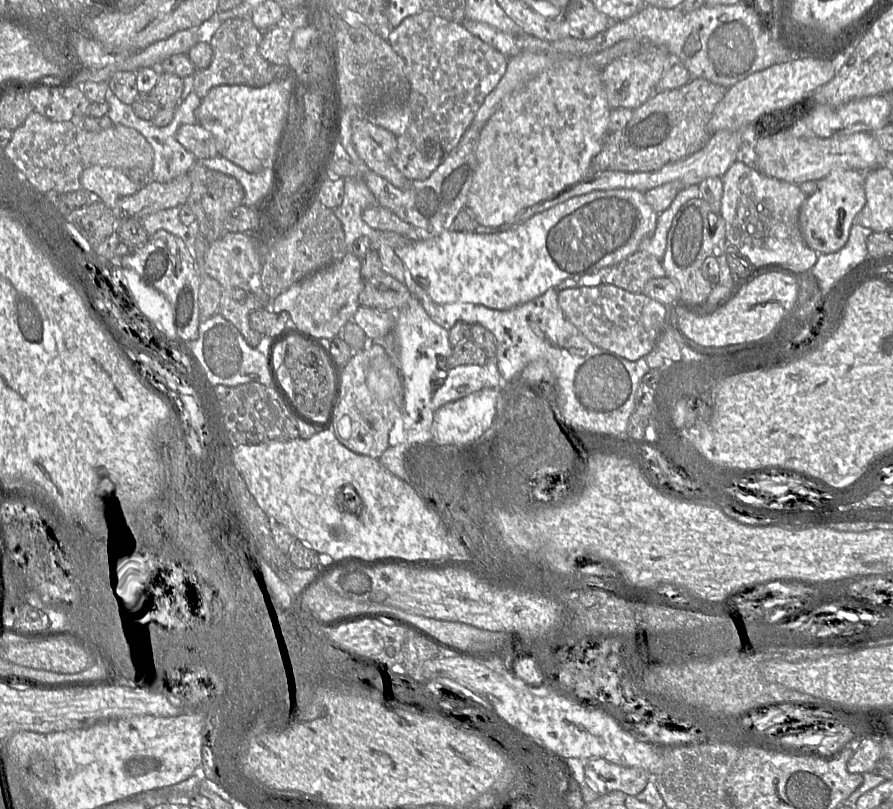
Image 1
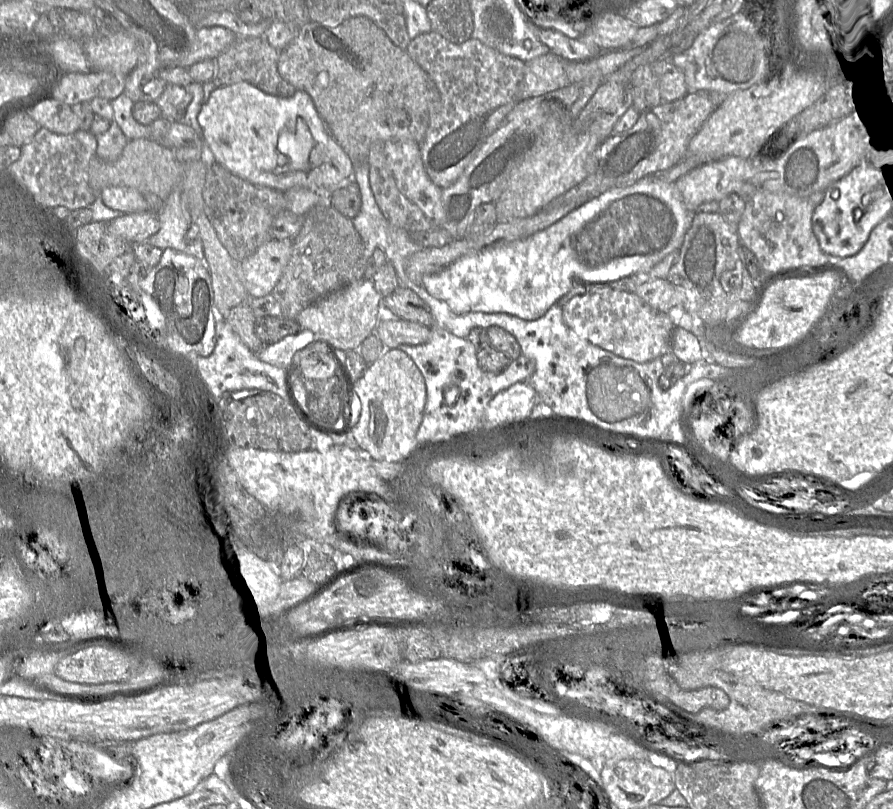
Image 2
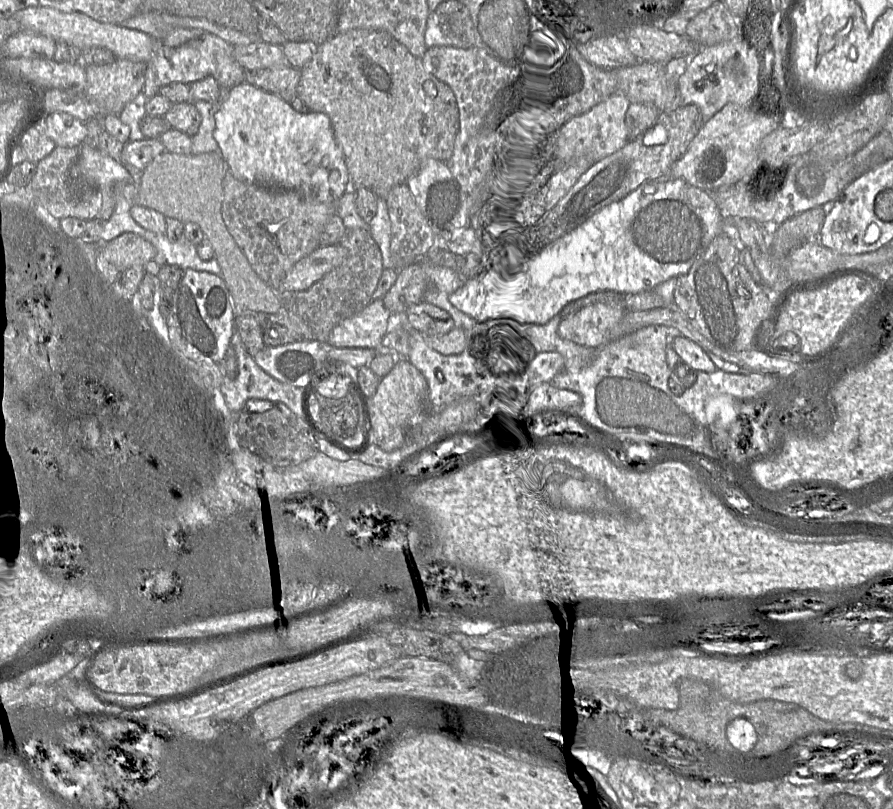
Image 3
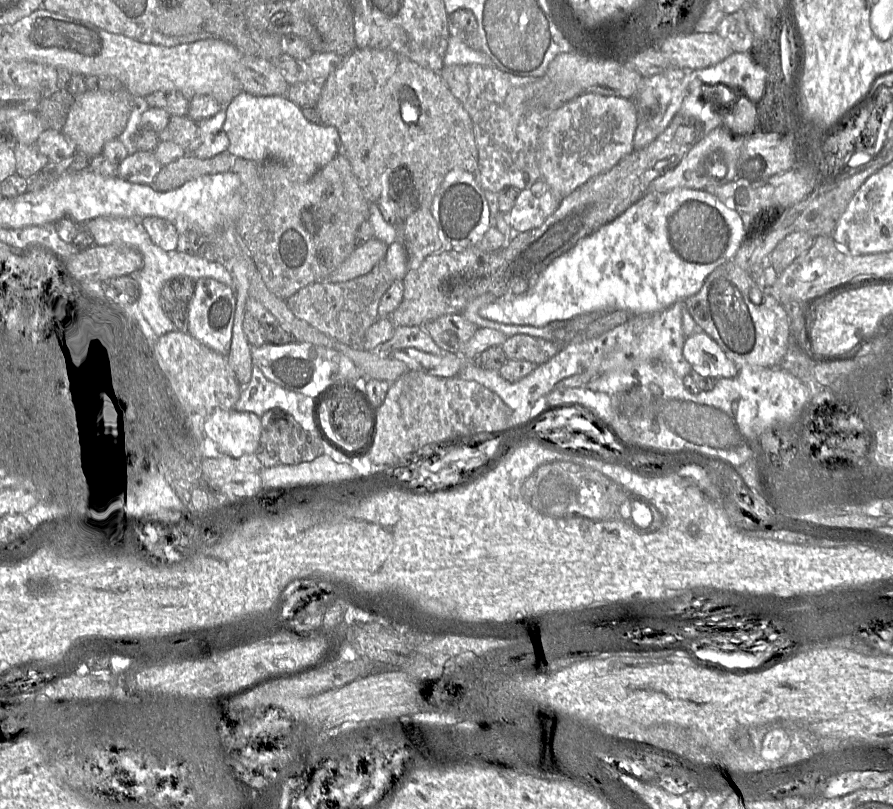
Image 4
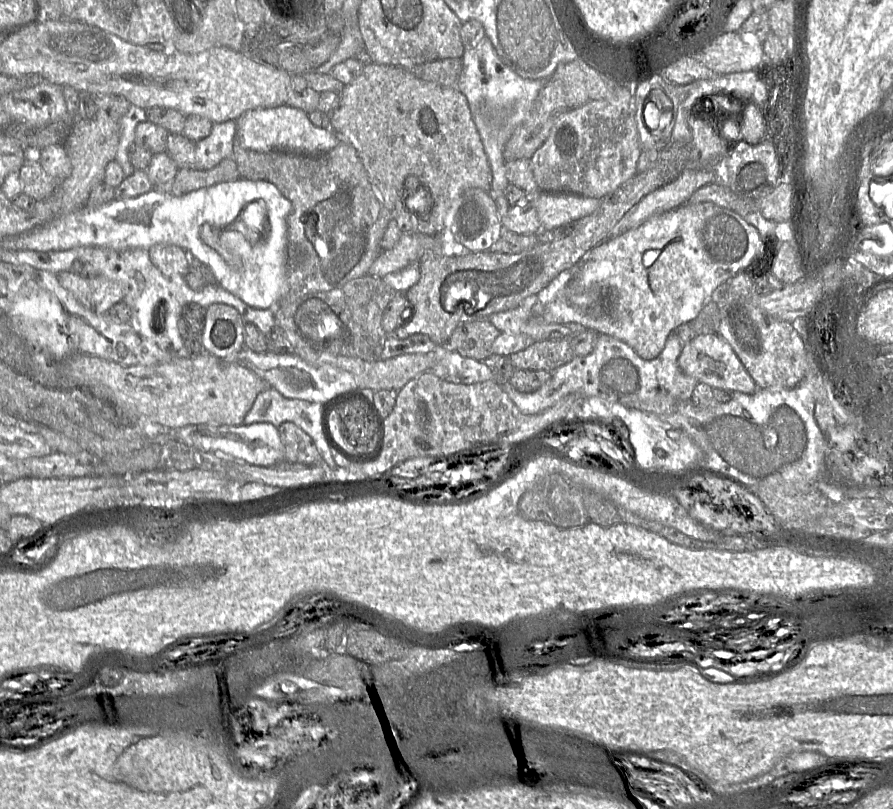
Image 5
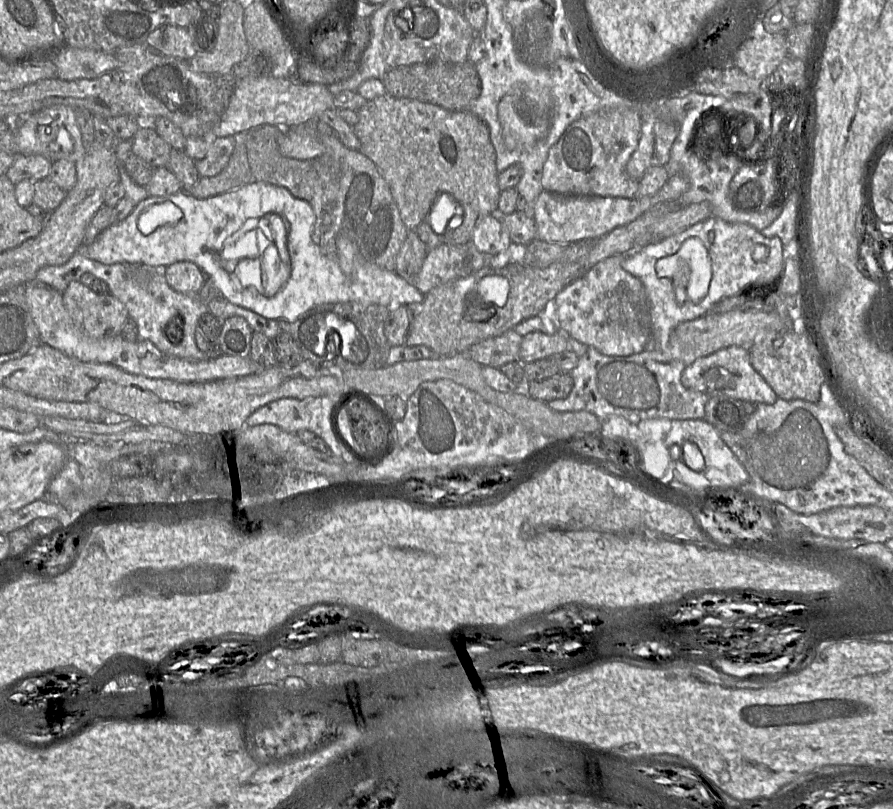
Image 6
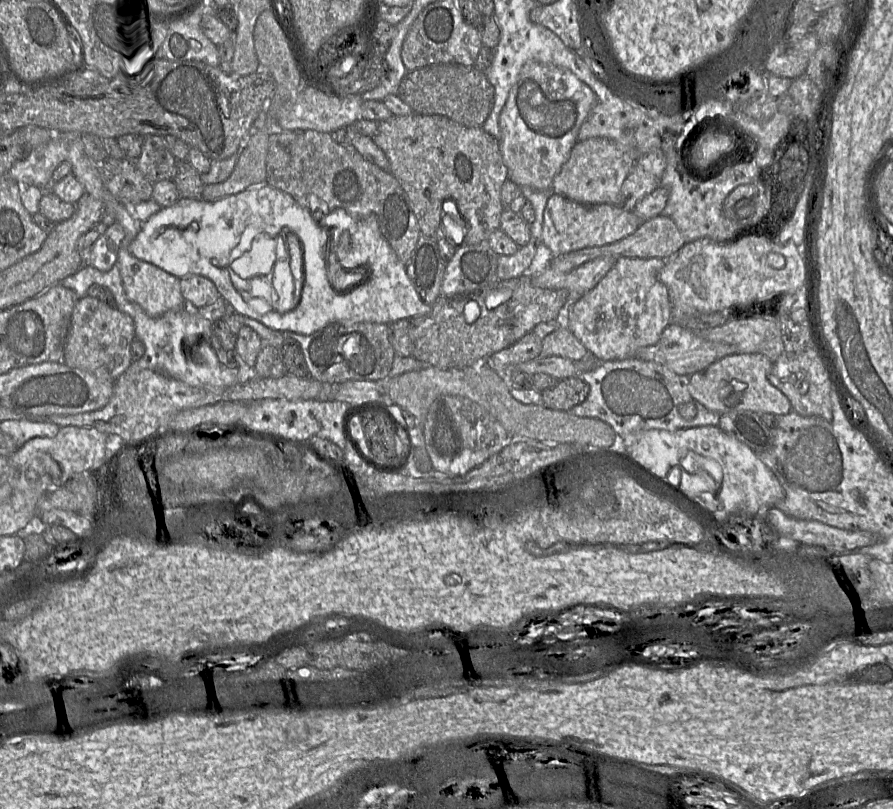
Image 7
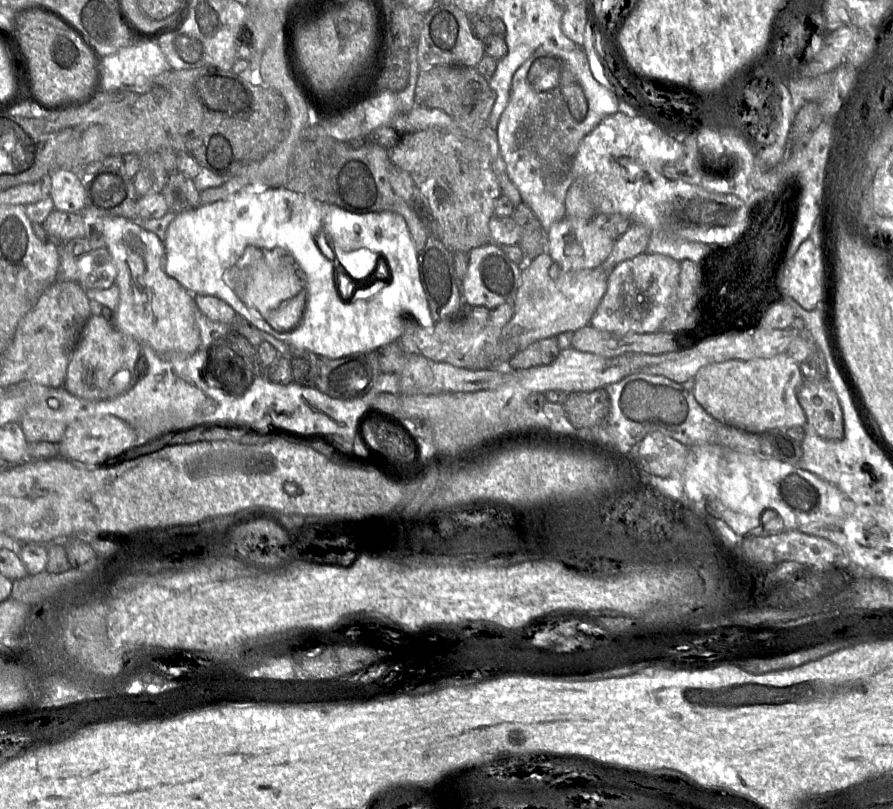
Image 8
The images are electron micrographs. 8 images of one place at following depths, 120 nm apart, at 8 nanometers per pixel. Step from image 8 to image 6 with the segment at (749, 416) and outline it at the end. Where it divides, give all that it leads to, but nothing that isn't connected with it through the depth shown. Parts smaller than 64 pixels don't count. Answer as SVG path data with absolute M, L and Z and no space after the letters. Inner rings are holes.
M739 346L720 349L686 365L681 382L686 388L708 396L726 395L738 400L764 404L773 404L778 399L775 391L752 366L749 350Z

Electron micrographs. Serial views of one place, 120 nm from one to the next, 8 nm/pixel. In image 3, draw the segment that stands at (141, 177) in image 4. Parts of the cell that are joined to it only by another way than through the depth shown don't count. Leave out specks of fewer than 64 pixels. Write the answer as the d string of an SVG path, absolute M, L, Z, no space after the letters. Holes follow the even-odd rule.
M142 138L136 141L127 141L120 155L120 163L131 174L137 176L157 155L164 151L159 138Z

